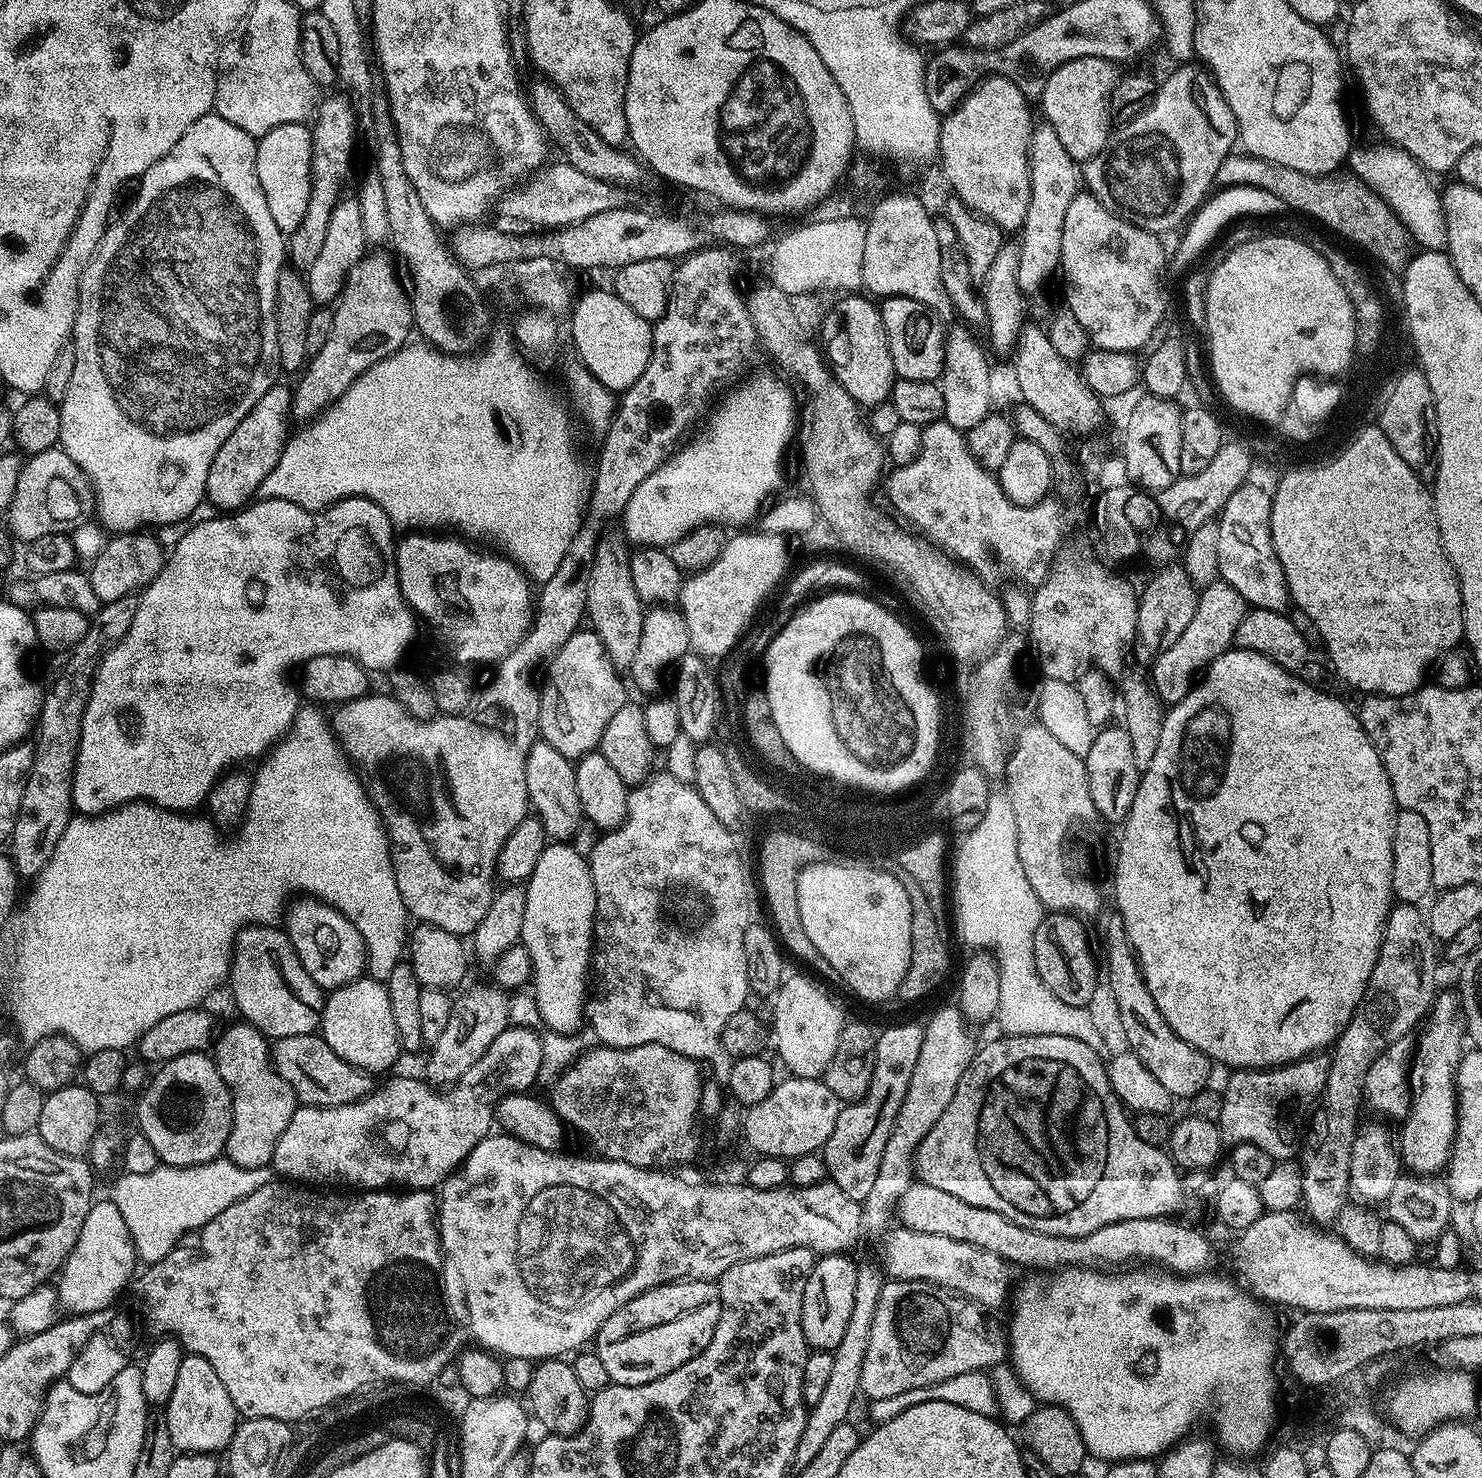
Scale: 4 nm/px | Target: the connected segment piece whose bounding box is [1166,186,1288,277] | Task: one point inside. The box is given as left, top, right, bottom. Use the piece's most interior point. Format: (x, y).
(1224, 207)

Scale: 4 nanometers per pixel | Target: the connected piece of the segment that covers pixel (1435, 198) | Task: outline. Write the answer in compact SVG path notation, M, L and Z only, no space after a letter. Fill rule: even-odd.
M1385 144L1380 148L1353 147L1348 154L1347 167L1361 183L1370 187L1392 213L1404 224L1411 239L1423 251L1443 251L1448 244L1448 227L1443 199L1439 189L1430 182L1429 173L1404 148Z

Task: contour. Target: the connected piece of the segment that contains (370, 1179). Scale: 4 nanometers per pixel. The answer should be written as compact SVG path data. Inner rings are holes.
M400 1076L397 1080L392 1080L388 1085L374 1090L365 1100L359 1100L354 1104L346 1106L334 1106L333 1108L306 1108L297 1107L294 1118L290 1118L286 1130L282 1130L282 1138L278 1138L278 1146L274 1146L274 1158L270 1165L273 1173L277 1177L287 1178L292 1182L299 1182L304 1186L324 1186L320 1184L345 1184L348 1190L436 1190L444 1183L447 1176L451 1176L457 1168L463 1164L470 1150L478 1146L494 1128L494 1093L487 1084L480 1083L479 1079L472 1078L467 1082L460 1082L451 1089L452 1100L446 1096L438 1096L423 1079L411 1080L408 1076Z

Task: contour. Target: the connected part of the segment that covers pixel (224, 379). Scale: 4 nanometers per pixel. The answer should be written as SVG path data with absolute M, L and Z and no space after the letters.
M215 114L198 118L198 122L178 138L176 145L140 177L141 192L123 209L120 222L105 227L100 245L80 274L80 301L71 335L76 346L76 361L70 386L66 386L64 399L58 404L62 418L59 447L67 456L74 458L76 465L91 480L99 523L109 533L138 532L187 520L194 506L205 499L206 474L210 474L214 454L218 454L222 442L234 434L234 426L250 414L258 398L273 386L272 364L274 368L278 346L276 287L278 274L286 264L286 236L278 230L270 214L270 206L266 206L262 182L258 182L257 143L257 137L246 134L246 130L238 130L238 126L234 126L234 122L226 122L226 118Z

